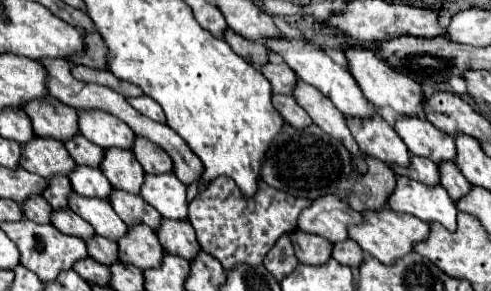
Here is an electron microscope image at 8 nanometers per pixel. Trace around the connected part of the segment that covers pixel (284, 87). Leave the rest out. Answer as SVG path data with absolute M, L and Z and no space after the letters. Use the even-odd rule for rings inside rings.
M267 63L261 67L261 73L269 79L273 93L291 95L295 85L297 85L295 71L287 63Z

